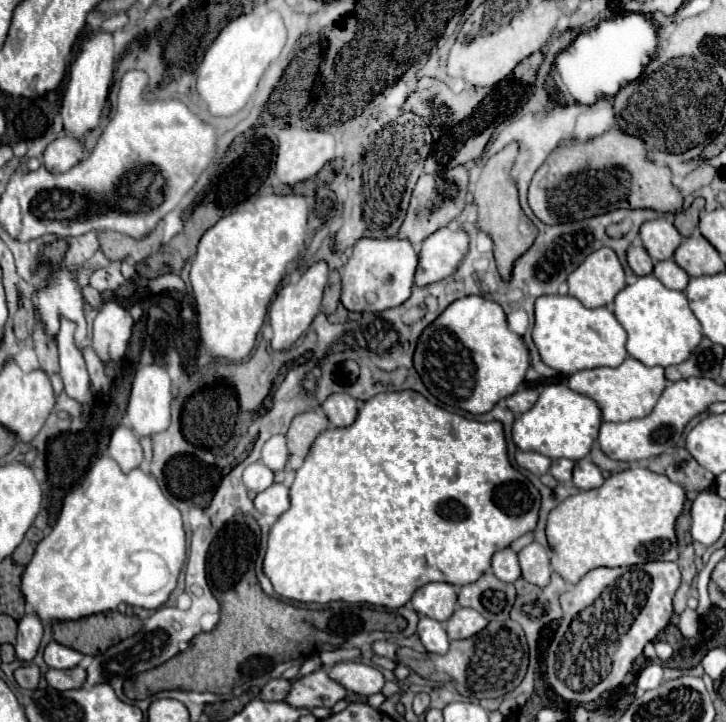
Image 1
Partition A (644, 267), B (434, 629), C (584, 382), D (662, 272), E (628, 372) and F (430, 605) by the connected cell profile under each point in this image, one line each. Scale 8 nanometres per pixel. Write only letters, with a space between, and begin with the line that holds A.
A
B
C E
D
F

